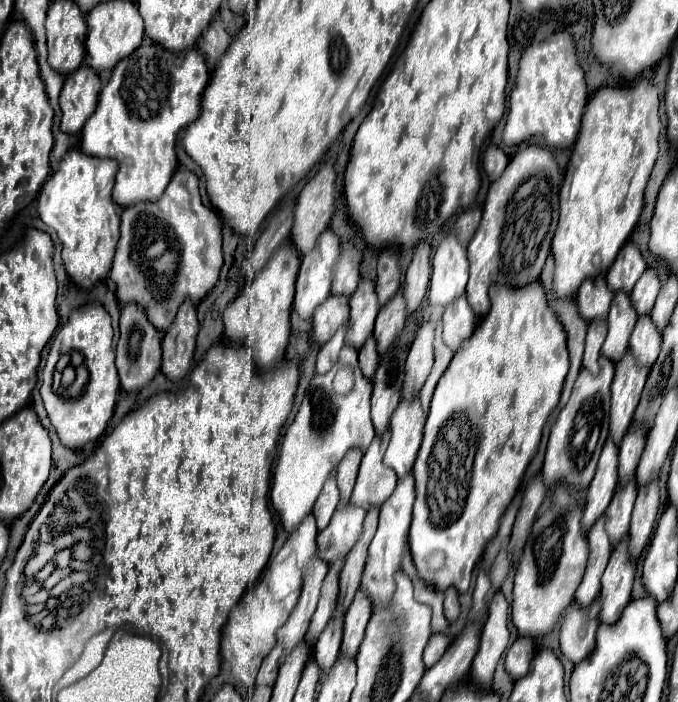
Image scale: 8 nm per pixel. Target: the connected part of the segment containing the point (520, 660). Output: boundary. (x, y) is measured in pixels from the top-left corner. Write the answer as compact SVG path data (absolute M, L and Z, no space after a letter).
M519 637L507 651L505 657L505 671L513 679L521 679L529 671L529 663L535 655L535 639Z

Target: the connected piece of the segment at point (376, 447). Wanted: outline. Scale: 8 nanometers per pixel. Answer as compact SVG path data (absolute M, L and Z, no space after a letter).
M389 431L385 435L375 435L371 447L367 449L351 503L367 503L367 509L381 507L385 499L393 493L397 485L397 473L383 463L383 455L389 445Z

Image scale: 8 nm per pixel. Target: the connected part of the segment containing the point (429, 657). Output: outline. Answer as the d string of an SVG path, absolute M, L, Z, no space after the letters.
M437 633L437 635L431 635L427 647L425 647L425 653L423 653L423 661L425 661L425 667L431 667L435 665L443 653L447 651L447 647L451 645L451 637L449 635L443 635L443 633Z

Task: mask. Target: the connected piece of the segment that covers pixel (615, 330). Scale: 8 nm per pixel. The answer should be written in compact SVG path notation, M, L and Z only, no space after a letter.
M617 291L609 317L607 317L609 333L603 343L605 357L619 361L625 355L625 351L629 347L629 337L631 337L631 331L633 331L637 319L639 319L639 315L631 305L631 297L623 291Z

